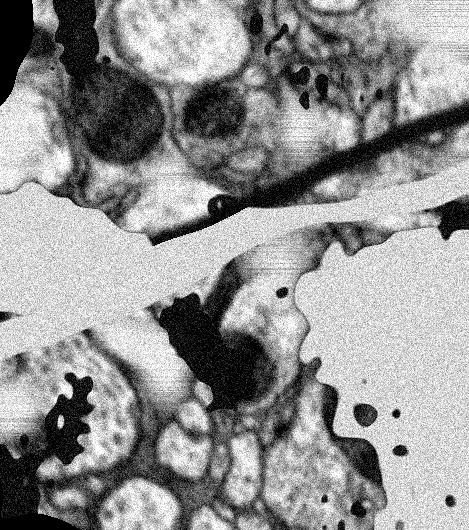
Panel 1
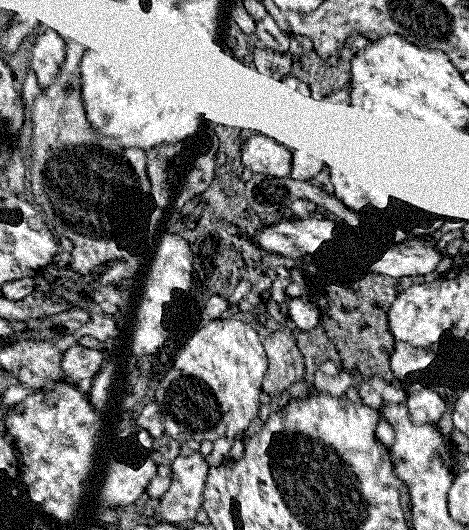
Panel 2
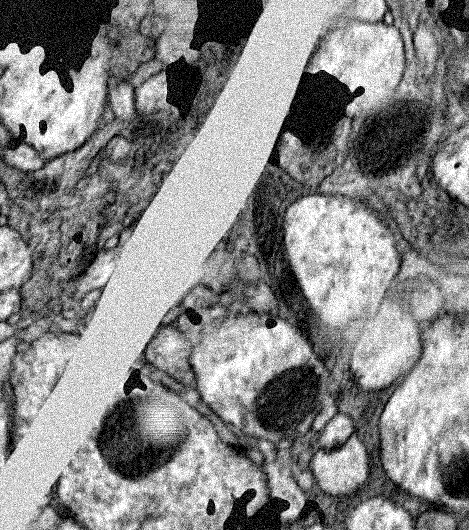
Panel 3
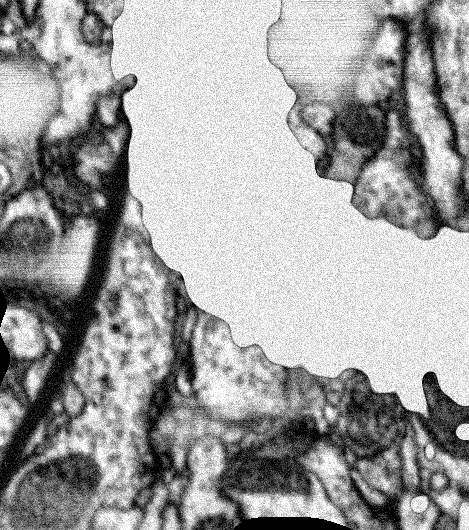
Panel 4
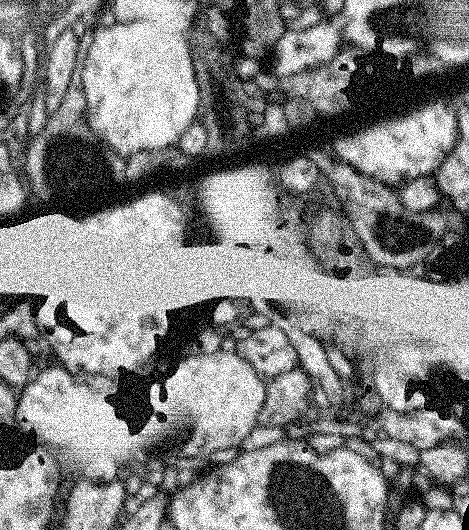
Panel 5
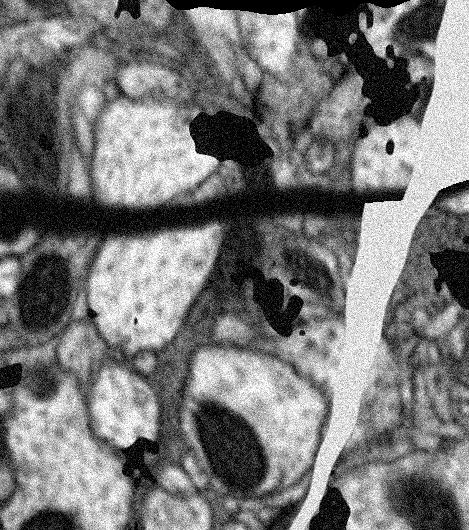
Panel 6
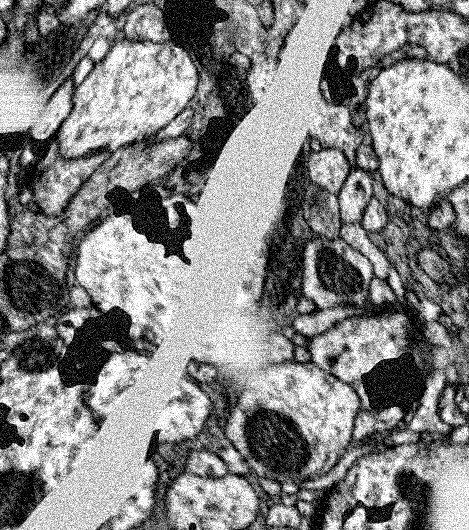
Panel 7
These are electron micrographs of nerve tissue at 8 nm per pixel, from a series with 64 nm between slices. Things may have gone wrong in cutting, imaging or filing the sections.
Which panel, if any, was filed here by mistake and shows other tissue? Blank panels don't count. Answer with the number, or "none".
4

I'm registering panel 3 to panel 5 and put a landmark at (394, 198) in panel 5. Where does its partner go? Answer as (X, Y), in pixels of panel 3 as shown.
(50, 164)

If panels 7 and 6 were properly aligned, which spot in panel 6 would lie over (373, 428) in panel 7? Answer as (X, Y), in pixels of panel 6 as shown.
(367, 439)

